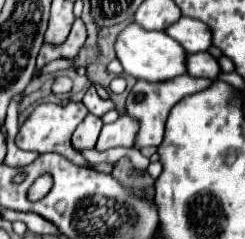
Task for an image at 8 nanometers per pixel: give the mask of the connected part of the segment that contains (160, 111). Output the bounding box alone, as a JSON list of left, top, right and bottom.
[126,77,214,147]

